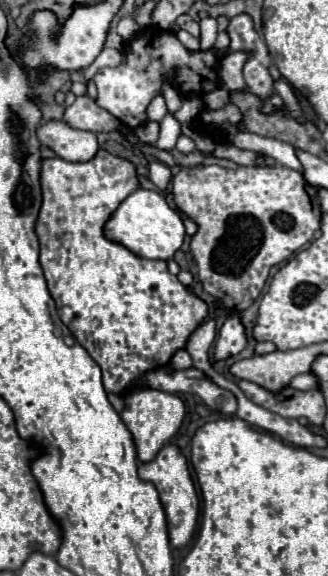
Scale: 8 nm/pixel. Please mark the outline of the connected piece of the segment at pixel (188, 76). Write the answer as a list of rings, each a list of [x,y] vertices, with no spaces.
[[[146,28],[140,34],[142,34],[142,46],[130,42],[124,50],[122,64],[114,68],[102,68],[94,76],[98,88],[96,104],[108,110],[112,116],[116,116],[130,130],[136,130],[148,120],[146,108],[154,96],[162,94],[164,80],[184,96],[204,96],[218,88],[216,68],[220,56],[216,48],[190,52],[182,46],[182,42],[176,38],[174,32],[158,30],[158,28]]]

